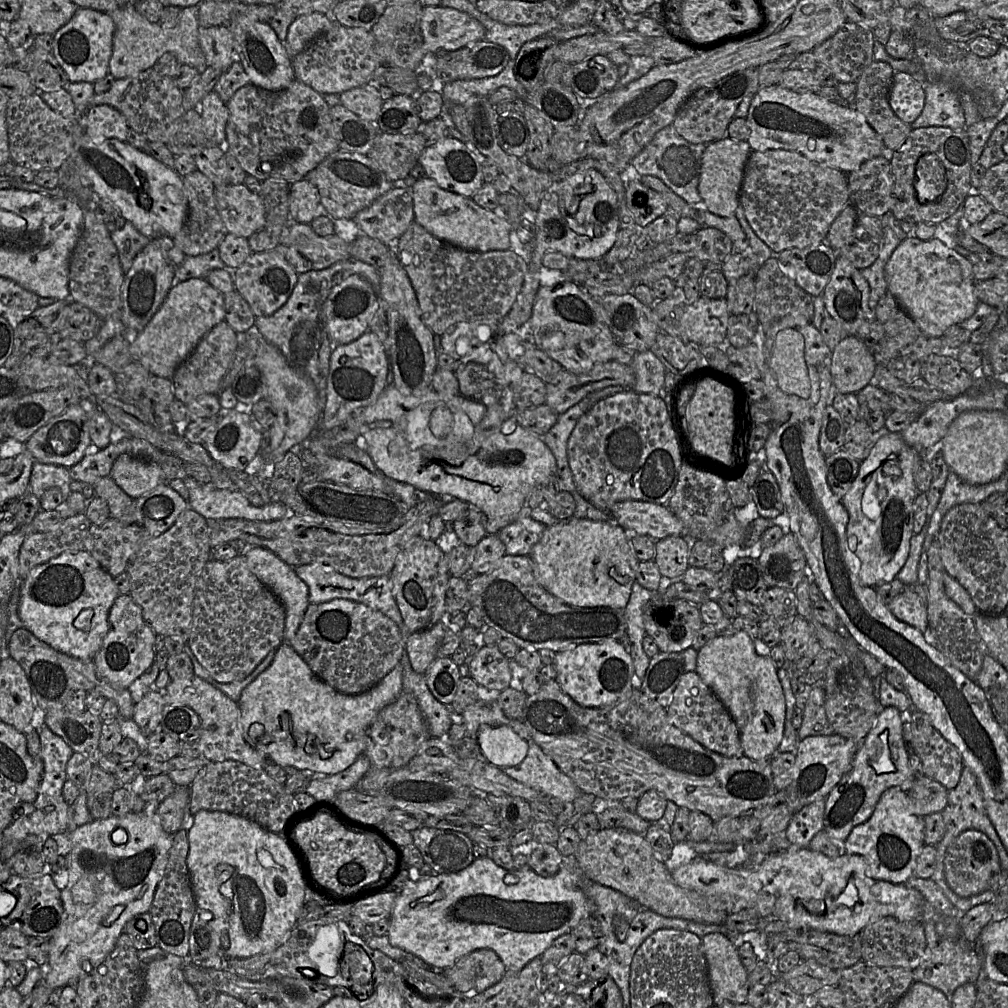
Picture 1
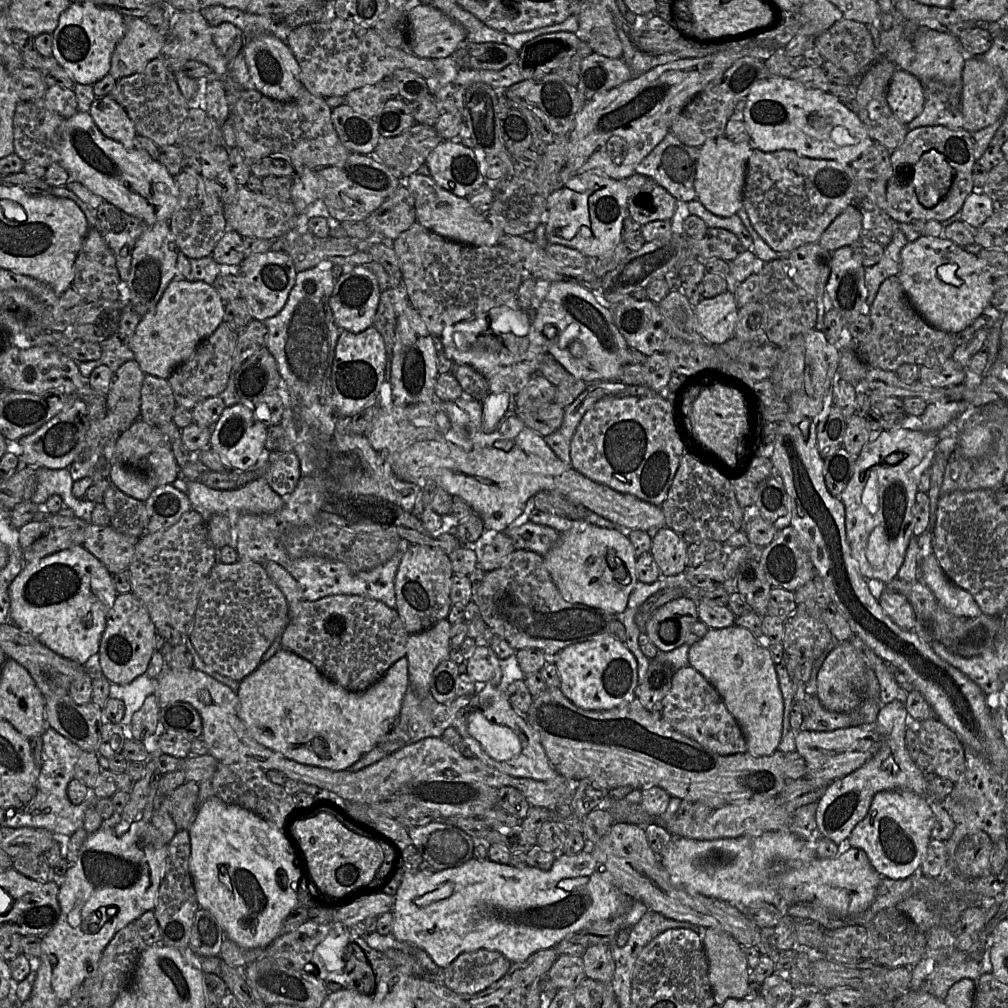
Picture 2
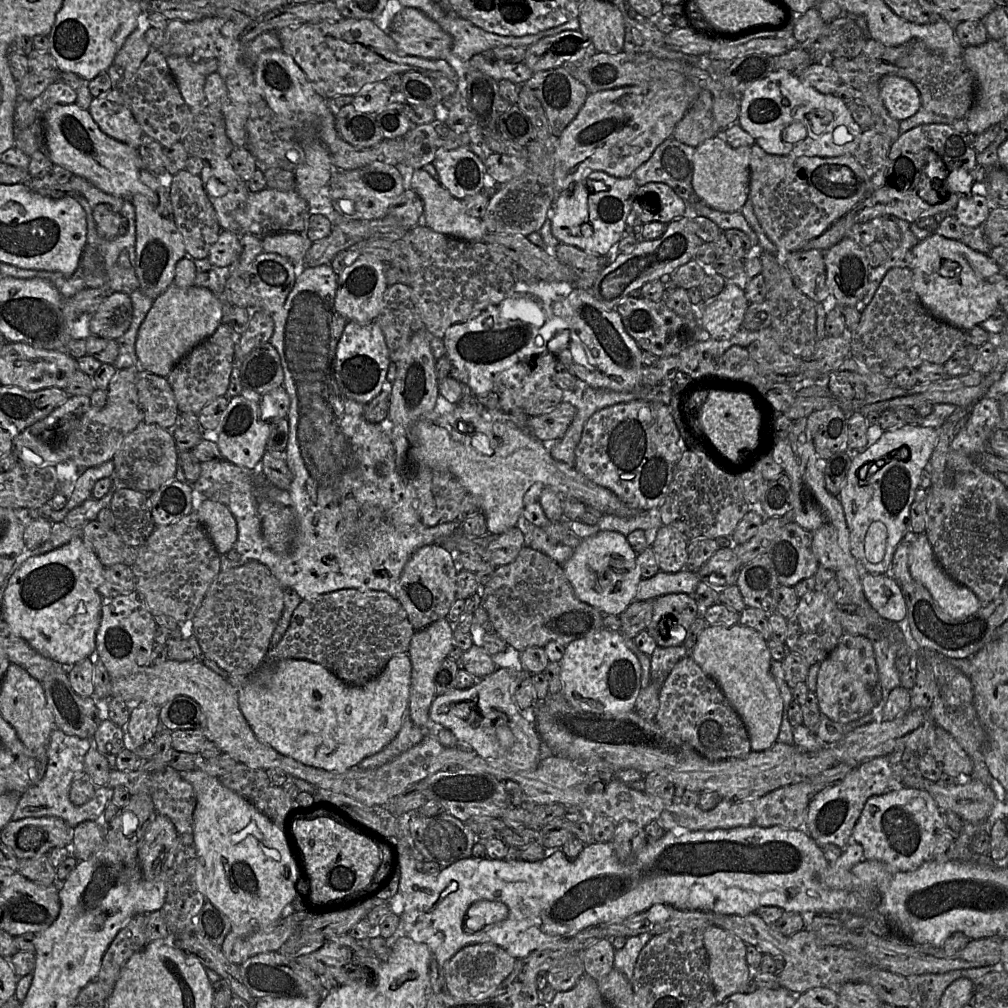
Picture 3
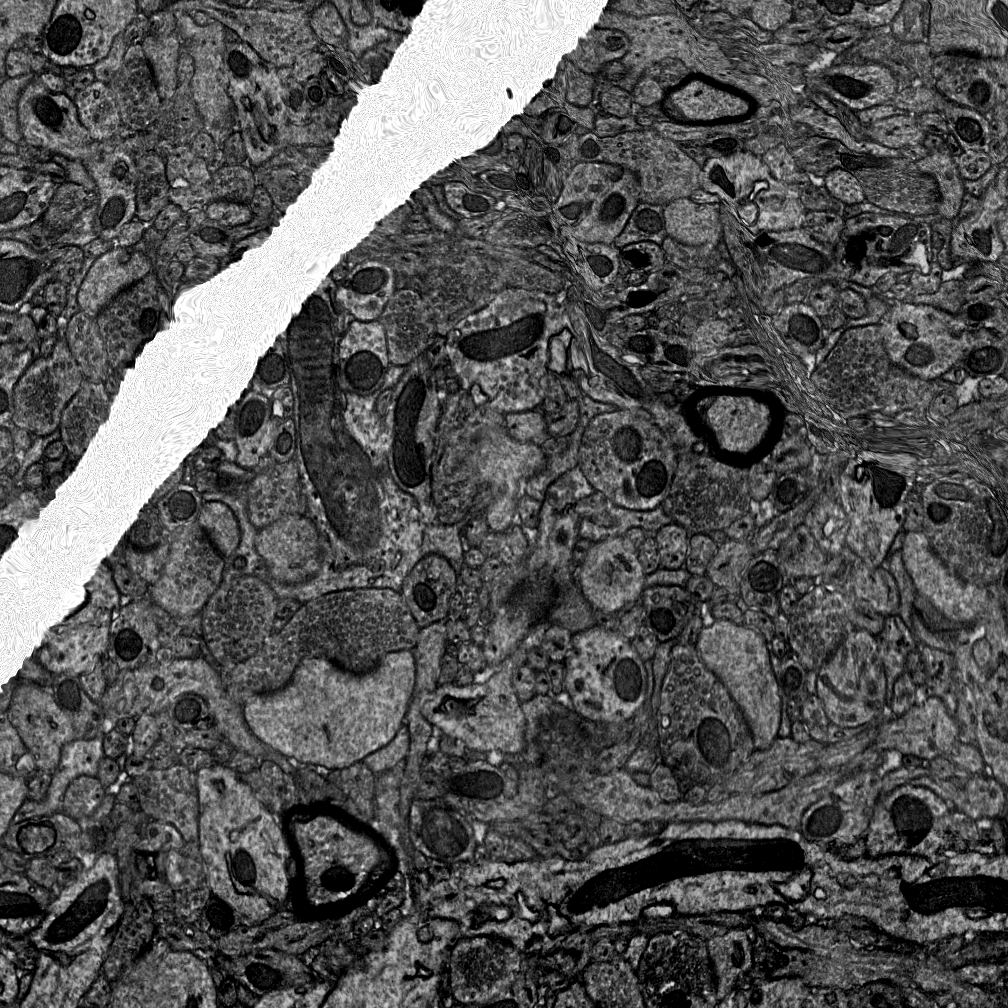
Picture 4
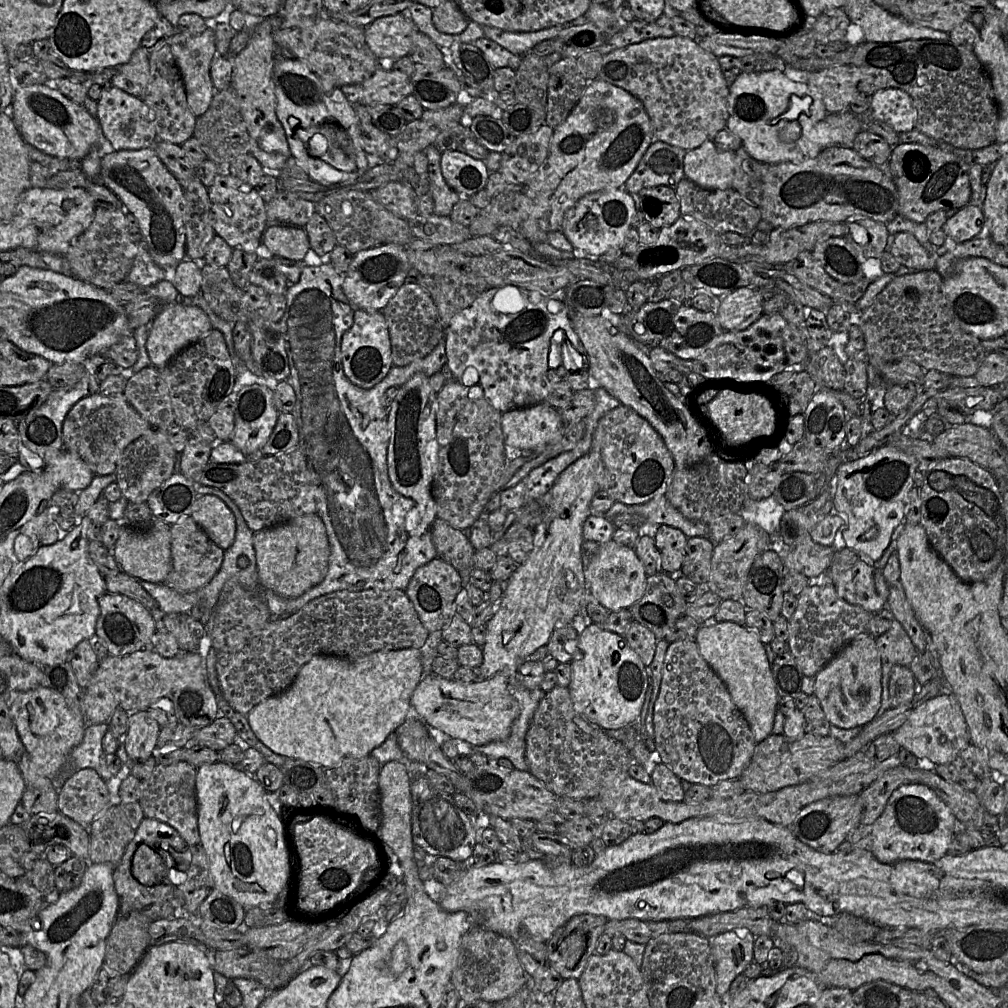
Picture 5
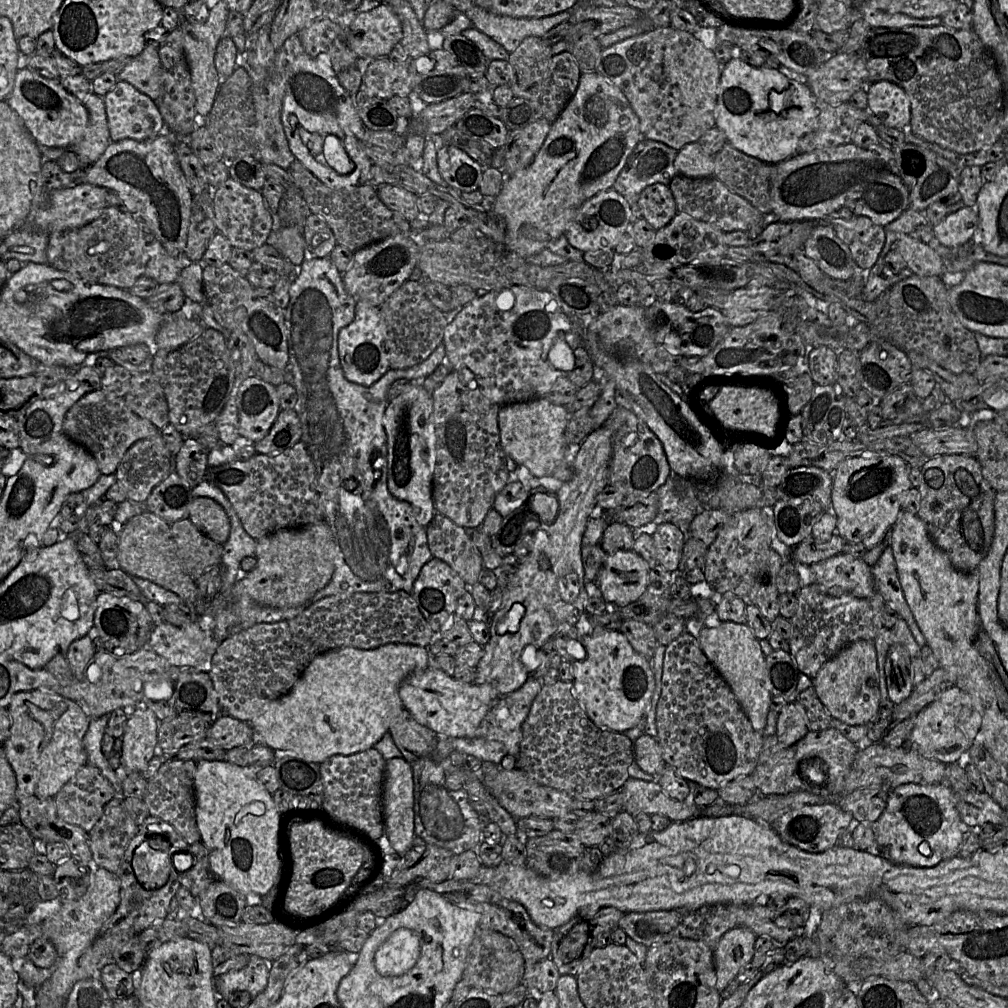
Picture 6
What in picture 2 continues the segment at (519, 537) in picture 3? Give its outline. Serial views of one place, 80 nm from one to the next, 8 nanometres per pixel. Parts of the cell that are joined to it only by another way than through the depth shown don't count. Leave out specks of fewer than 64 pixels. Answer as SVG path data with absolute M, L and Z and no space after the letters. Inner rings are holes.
M486 532L474 543L477 567L485 572L499 568L514 552L511 539L504 532Z

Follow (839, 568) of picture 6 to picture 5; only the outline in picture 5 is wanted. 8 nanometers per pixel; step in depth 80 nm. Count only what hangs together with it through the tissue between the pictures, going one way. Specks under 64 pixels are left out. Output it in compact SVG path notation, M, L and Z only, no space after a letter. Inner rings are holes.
M863 560L832 580L837 594L848 603L875 614L885 609L889 589L881 570Z

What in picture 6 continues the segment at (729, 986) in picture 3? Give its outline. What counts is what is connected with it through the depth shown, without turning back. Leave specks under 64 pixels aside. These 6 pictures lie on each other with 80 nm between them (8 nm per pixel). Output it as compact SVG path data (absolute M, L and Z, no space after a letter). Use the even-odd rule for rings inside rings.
M737 926L720 938L714 949L716 987L720 992L736 979L743 966L752 961L757 937L749 928Z

